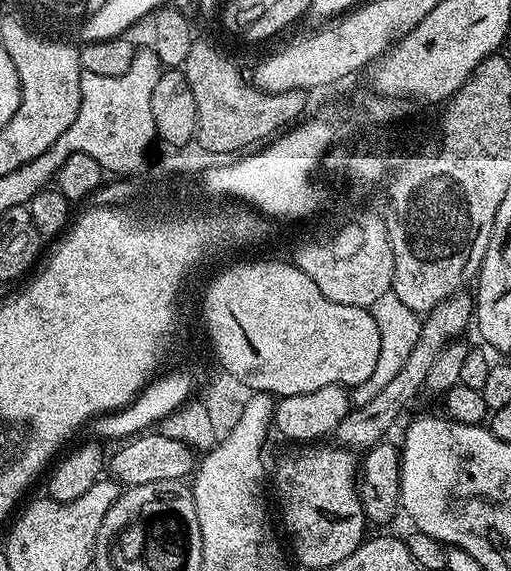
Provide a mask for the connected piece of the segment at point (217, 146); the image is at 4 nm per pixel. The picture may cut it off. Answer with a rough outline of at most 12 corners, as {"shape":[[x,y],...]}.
{"shape":[[211,43],[185,57],[194,142],[246,152],[290,128],[302,91],[269,95]]}

